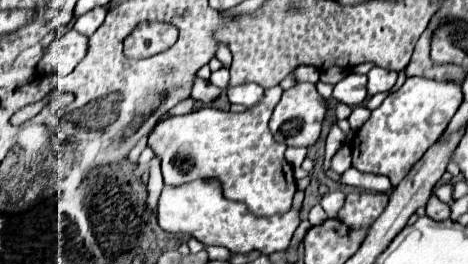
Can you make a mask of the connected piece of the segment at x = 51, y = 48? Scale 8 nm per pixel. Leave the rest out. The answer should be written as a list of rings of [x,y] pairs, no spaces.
[[[70,29],[66,35],[56,37],[44,51],[38,71],[44,75],[68,75],[84,59],[88,51],[86,35]]]

